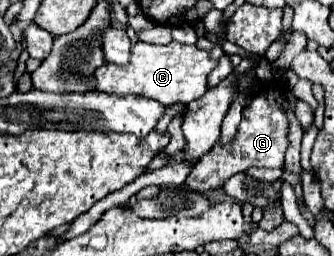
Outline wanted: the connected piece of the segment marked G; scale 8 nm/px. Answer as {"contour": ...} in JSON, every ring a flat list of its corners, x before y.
{"contour":[[271,78,267,82,259,82,257,90,251,92,247,106,243,108,243,120,239,130,231,142,217,142,213,150,209,150,197,166,193,166,191,174,185,180,185,188,195,192,209,192,221,188,221,184,237,172,247,172,251,167,283,168,285,150,289,146,289,120,283,110,283,102,289,88,285,80]]}

